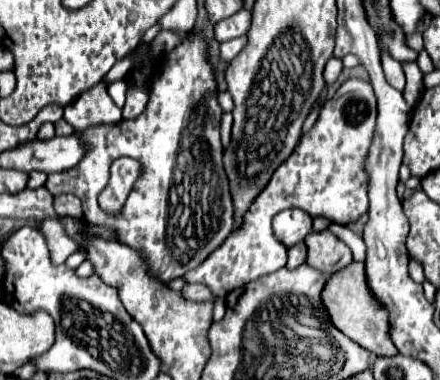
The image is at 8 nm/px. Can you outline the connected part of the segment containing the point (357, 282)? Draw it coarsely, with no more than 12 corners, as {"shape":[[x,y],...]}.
{"shape":[[361,261],[321,291],[331,323],[375,357],[393,357],[387,311]]}

